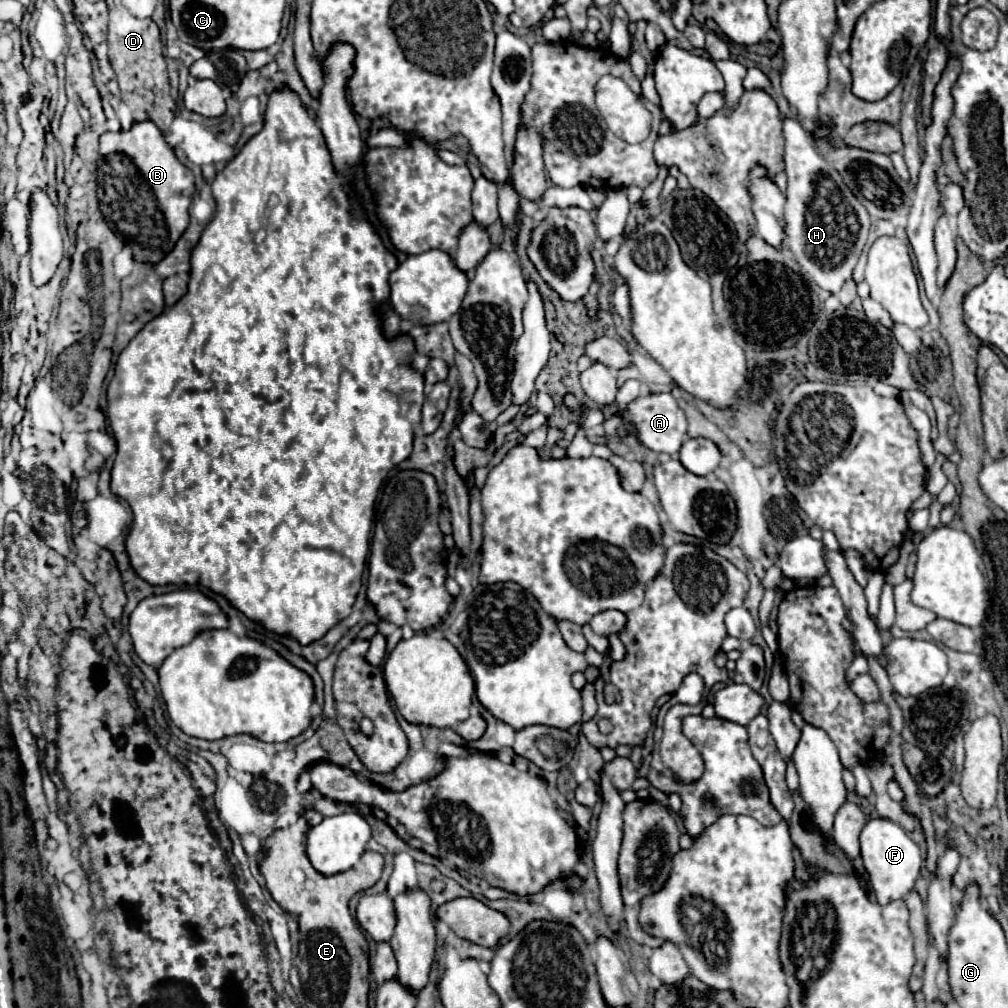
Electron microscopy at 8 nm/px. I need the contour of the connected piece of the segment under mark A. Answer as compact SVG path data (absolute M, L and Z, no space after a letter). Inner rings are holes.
M651 393L647 397L639 397L629 405L627 417L625 417L637 431L637 439L657 453L669 453L677 455L681 449L681 443L687 439L687 421L683 411L679 409L677 401L671 393Z

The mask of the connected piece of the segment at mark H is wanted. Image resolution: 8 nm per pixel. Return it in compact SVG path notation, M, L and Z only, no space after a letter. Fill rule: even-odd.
M783 119L785 137L785 209L783 249L791 251L795 261L811 275L811 279L831 293L837 293L841 285L851 277L853 267L867 243L867 231L871 225L867 209L855 199L845 187L837 169L833 169L813 147L809 133L799 125L797 119Z

